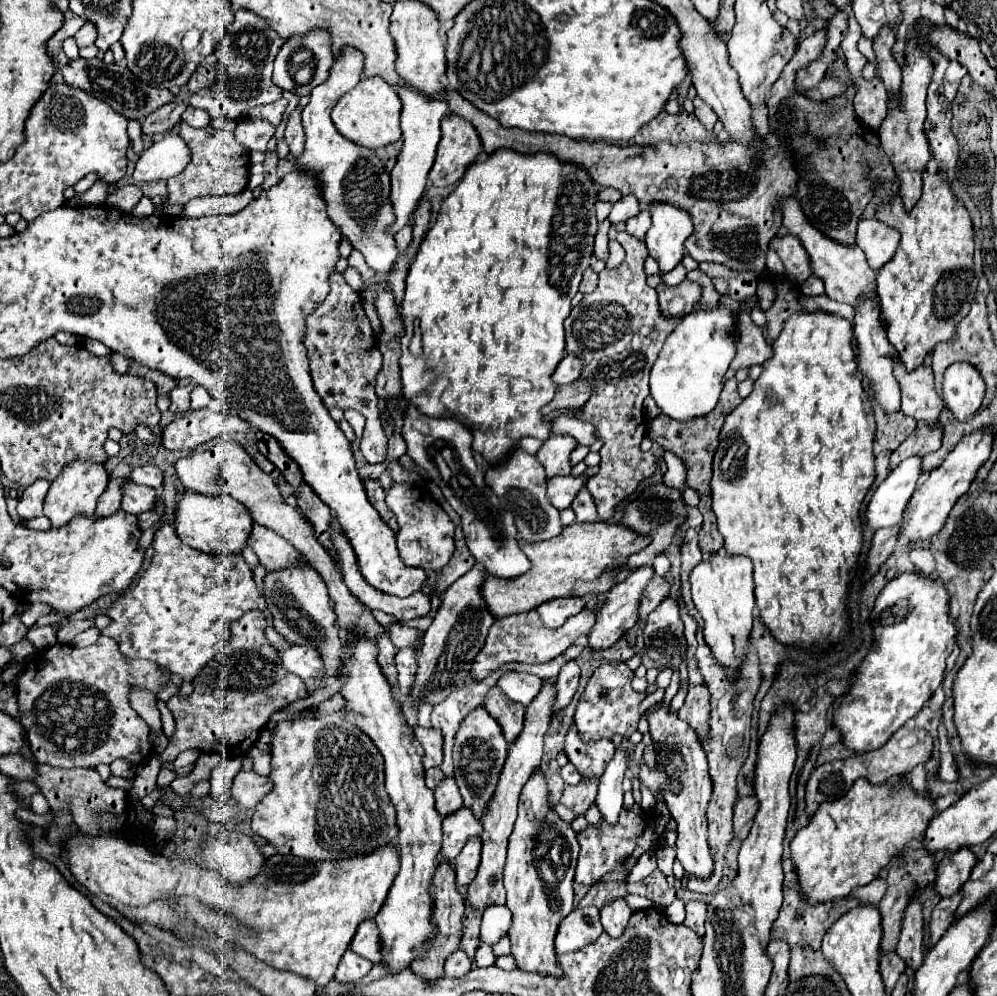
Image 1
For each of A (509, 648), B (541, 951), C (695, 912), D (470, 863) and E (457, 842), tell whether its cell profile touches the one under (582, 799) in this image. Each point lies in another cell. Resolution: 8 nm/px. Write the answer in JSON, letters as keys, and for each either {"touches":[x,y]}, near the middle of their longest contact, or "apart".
{"A":"apart","B":{"touches":[559,816]},"C":"apart","D":"apart","E":"apart"}

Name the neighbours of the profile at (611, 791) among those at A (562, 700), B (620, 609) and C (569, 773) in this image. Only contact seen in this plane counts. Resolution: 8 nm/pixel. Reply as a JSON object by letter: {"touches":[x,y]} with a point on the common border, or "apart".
{"A":"apart","B":"apart","C":"apart"}

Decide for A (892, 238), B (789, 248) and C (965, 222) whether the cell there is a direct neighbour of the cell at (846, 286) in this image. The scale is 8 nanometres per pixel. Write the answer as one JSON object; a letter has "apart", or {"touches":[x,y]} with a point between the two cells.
{"A":{"touches":[865,257]},"B":{"touches":[805,250]},"C":{"touches":[876,285]}}

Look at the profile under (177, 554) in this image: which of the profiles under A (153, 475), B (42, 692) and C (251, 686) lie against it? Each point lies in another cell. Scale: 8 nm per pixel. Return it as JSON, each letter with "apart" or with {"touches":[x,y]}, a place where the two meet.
{"A":"apart","B":{"touches":[124,653]},"C":{"touches":[231,634]}}

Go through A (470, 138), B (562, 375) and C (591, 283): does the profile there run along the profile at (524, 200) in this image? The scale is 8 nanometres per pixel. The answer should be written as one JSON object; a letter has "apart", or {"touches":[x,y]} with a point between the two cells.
{"A":{"touches":[464,174]},"B":{"touches":[554,371]},"C":{"touches":[582,277]}}

